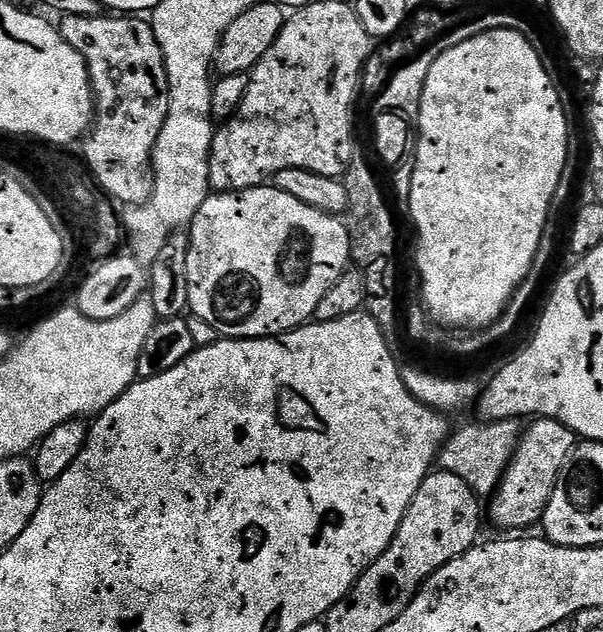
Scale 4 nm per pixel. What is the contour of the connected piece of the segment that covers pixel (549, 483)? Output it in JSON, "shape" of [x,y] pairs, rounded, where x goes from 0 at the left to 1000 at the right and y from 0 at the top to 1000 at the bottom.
{"shape":[[[891,661],[887,665],[889,669],[884,672],[882,677],[874,680],[871,680],[867,684],[867,687],[864,687],[862,690],[862,699],[856,703],[856,712],[851,718],[849,726],[842,731],[841,739],[836,741],[831,755],[829,755],[829,769],[823,772],[819,782],[814,785],[813,794],[816,794],[816,797],[811,799],[808,797],[806,802],[806,815],[809,820],[809,815],[813,820],[816,820],[816,828],[819,832],[823,834],[837,834],[839,839],[837,842],[842,843],[862,843],[867,840],[862,840],[867,837],[867,834],[882,834],[891,829],[894,829],[897,826],[897,823],[900,823],[902,820],[902,809],[907,805],[909,802],[909,794],[912,793],[912,786],[915,785],[915,775],[919,775],[919,772],[922,771],[922,756],[925,756],[925,753],[929,752],[929,744],[932,744],[935,741],[937,733],[940,733],[942,729],[942,722],[949,718],[950,710],[955,709],[955,703],[959,699],[959,690],[955,687],[950,685],[950,682],[947,682],[940,672],[937,672],[935,669],[927,669],[925,666],[919,666],[917,663],[897,663],[897,661]]]}

